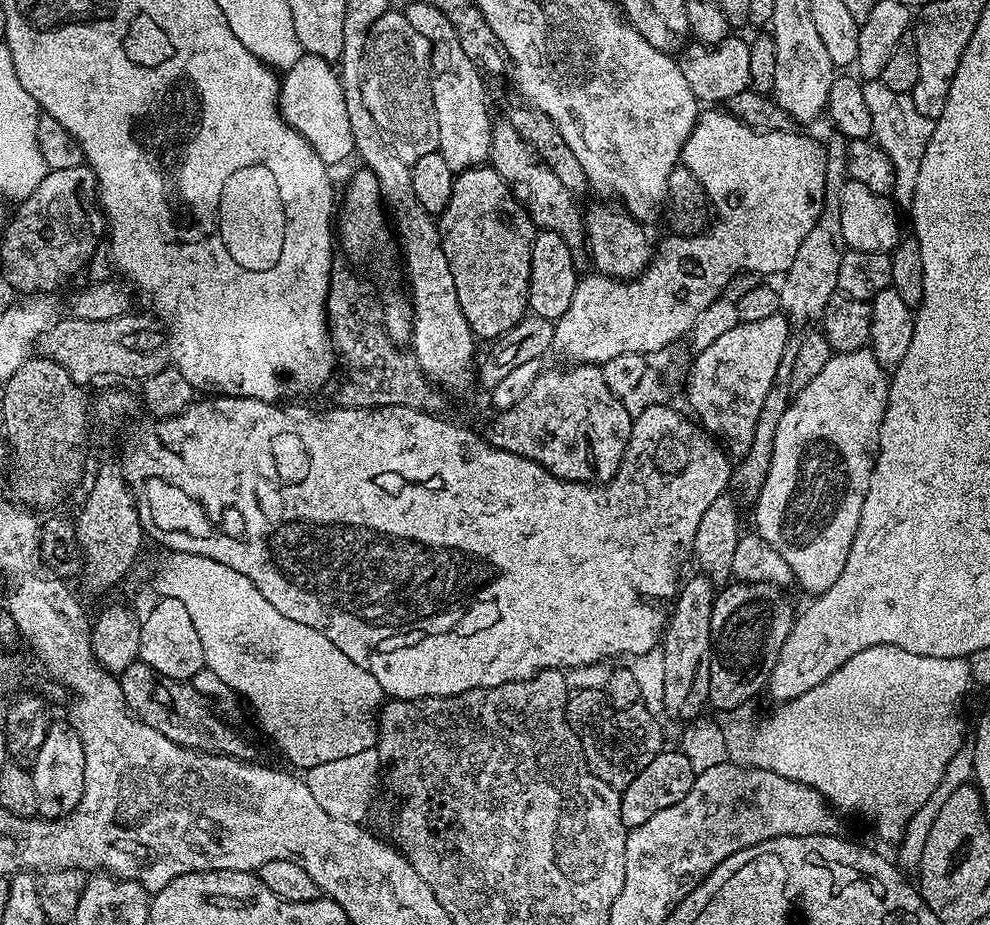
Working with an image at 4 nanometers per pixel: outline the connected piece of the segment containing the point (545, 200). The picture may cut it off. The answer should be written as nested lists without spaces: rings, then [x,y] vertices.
[[[506,122],[493,123],[492,141],[488,147],[487,163],[506,181],[508,189],[512,191],[513,196],[515,196],[516,199],[523,204],[524,209],[528,211],[528,216],[532,219],[533,225],[535,225],[537,229],[545,232],[558,233],[566,242],[566,246],[570,246],[576,265],[587,265],[590,257],[586,251],[582,208],[576,205],[579,204],[577,197],[573,196],[570,190],[566,190],[566,186],[562,186],[562,182],[558,182],[558,177],[554,175],[554,170],[550,170],[550,166],[546,166],[541,162],[538,154],[520,137],[520,133],[516,131],[514,126],[510,126]]]

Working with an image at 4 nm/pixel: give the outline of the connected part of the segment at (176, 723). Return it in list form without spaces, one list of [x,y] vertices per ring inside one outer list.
[[[137,662],[119,673],[120,689],[128,708],[143,724],[166,734],[186,748],[215,752],[217,756],[235,756],[238,760],[251,761],[252,744],[240,732],[235,732],[214,707],[213,701],[194,688],[192,683],[157,676],[156,671],[143,662]]]

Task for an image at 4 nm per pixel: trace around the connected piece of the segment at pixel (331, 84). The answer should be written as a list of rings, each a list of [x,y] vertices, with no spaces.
[[[301,55],[294,66],[283,73],[280,80],[280,115],[318,154],[323,164],[335,166],[340,164],[349,155],[353,155],[352,131],[350,117],[346,114],[346,98],[342,98],[342,86],[337,69],[331,63],[317,56]]]

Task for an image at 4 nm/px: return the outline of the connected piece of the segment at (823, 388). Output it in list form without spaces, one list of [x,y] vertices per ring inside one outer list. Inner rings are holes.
[[[867,347],[853,352],[837,352],[822,366],[812,381],[792,396],[775,431],[773,457],[765,484],[754,497],[755,531],[786,558],[795,583],[811,594],[830,590],[850,558],[858,518],[862,518],[862,502],[870,490],[870,474],[876,465],[882,418],[888,405],[889,373],[876,361]]]

